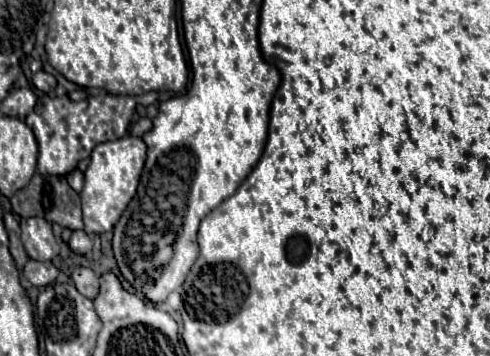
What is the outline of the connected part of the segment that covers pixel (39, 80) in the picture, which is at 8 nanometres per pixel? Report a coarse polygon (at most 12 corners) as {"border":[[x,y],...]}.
{"border":[[46,71],[36,73],[32,83],[38,91],[52,95],[56,79]]}

